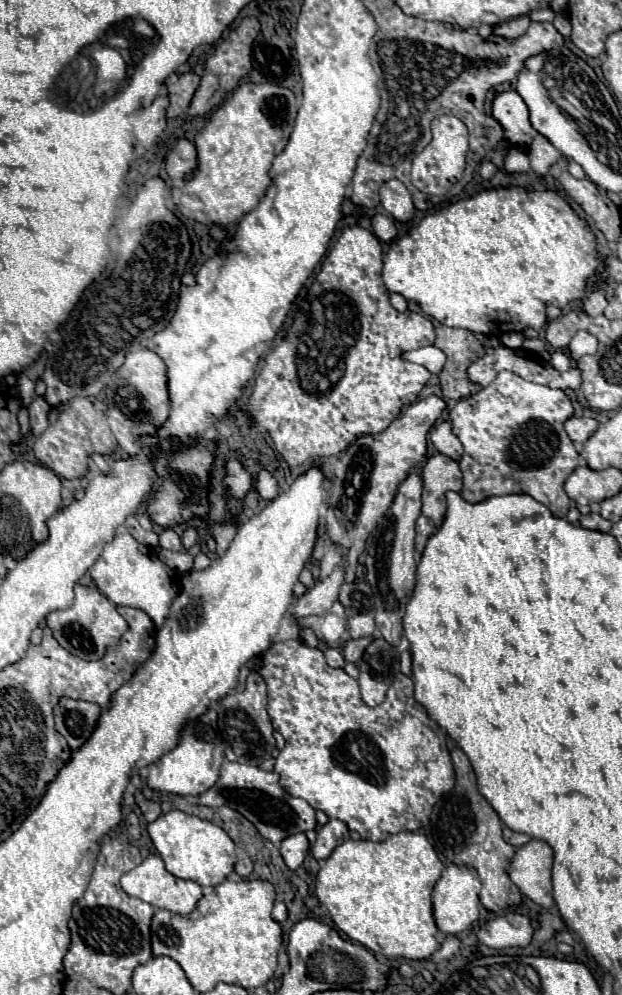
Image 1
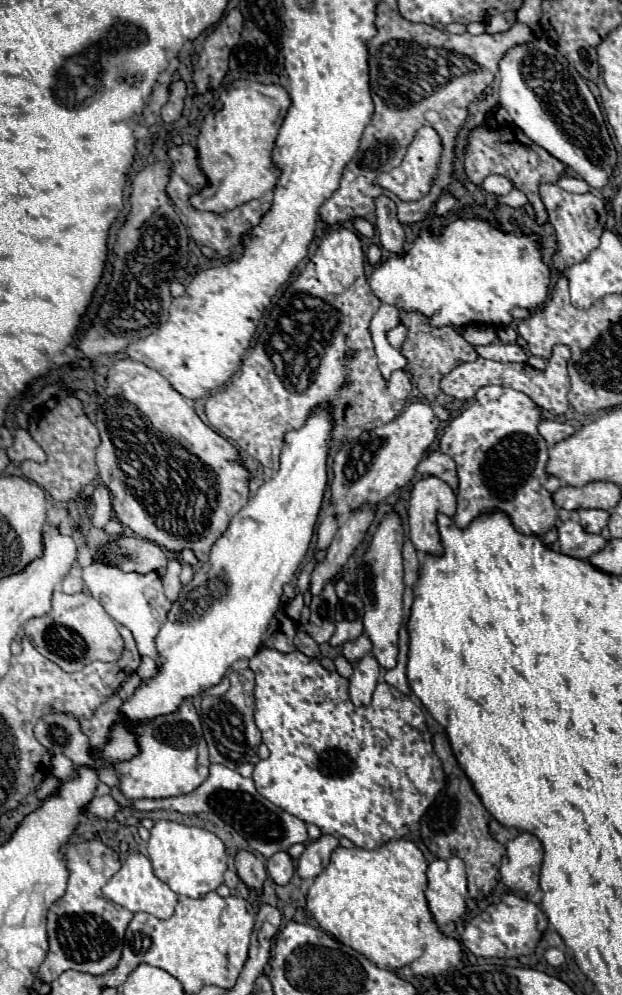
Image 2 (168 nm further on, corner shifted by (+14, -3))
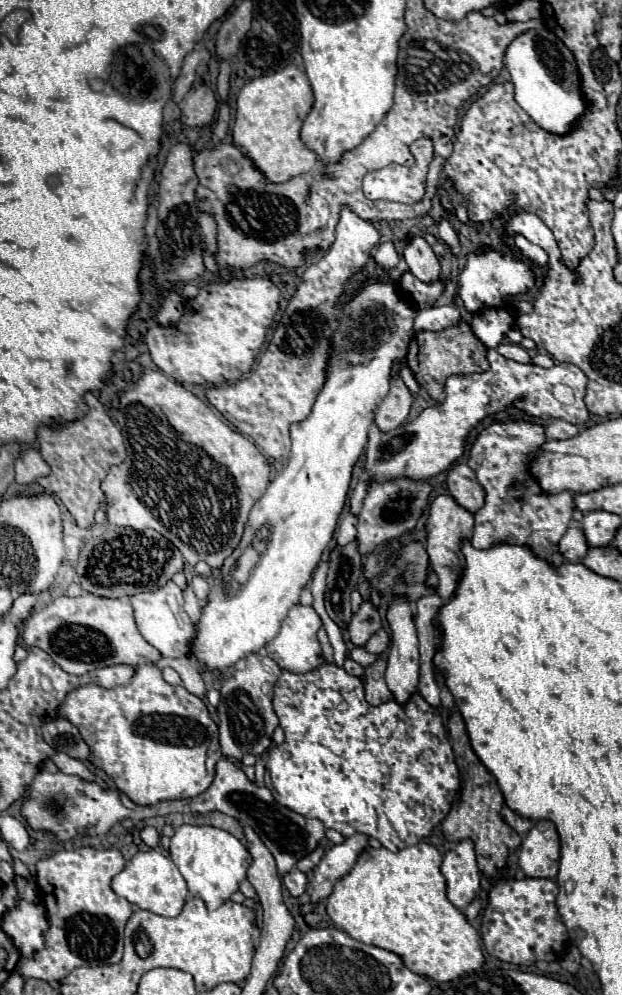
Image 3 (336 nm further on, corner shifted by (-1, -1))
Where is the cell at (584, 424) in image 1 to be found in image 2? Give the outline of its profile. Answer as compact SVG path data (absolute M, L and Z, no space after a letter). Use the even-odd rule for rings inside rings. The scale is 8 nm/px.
M542 421L538 425L538 431L548 441L548 445L556 445L564 441L564 437L570 437L574 433L574 427L570 427L568 423L558 423L558 421Z

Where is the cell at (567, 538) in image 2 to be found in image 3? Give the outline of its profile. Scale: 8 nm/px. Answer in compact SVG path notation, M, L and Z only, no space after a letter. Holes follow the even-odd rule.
M571 527L563 535L563 539L559 541L557 547L559 547L559 553L565 557L565 561L569 561L569 563L579 563L589 549L587 541L585 541L585 535L579 527Z

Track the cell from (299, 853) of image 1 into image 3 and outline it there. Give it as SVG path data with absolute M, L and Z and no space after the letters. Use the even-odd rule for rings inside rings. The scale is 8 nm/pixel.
M295 867L291 873L287 873L287 875L283 877L283 885L287 887L287 891L289 891L293 897L299 897L299 895L305 893L307 875Z

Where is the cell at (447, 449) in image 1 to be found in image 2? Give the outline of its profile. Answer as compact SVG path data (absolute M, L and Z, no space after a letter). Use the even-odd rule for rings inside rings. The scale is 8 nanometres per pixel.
M438 449L428 451L428 455L420 461L418 471L420 471L420 475L436 475L436 477L444 479L452 489L456 489L456 485L458 485L456 463L452 461L452 457L448 457L446 453L442 453Z

